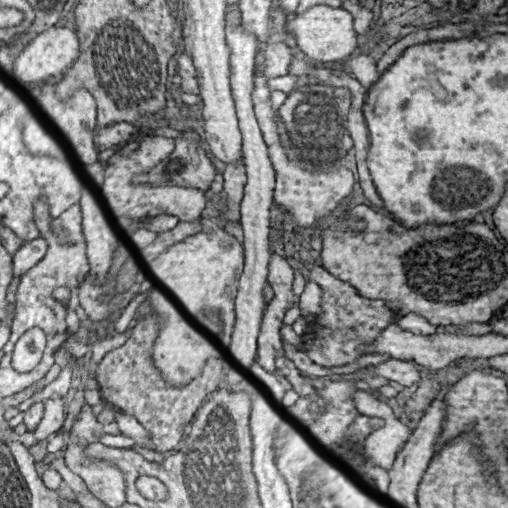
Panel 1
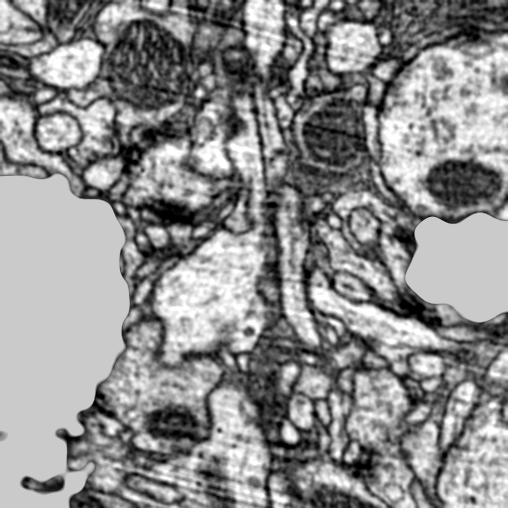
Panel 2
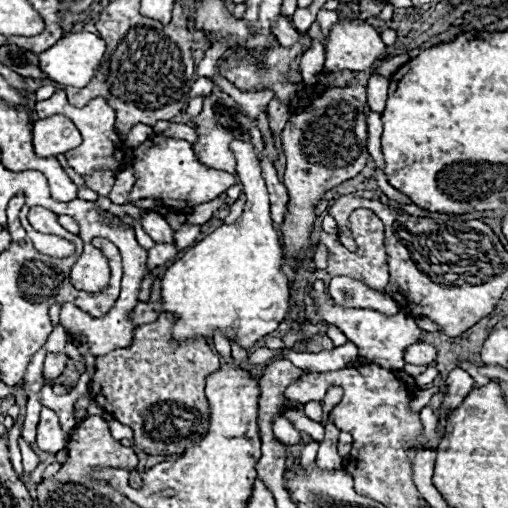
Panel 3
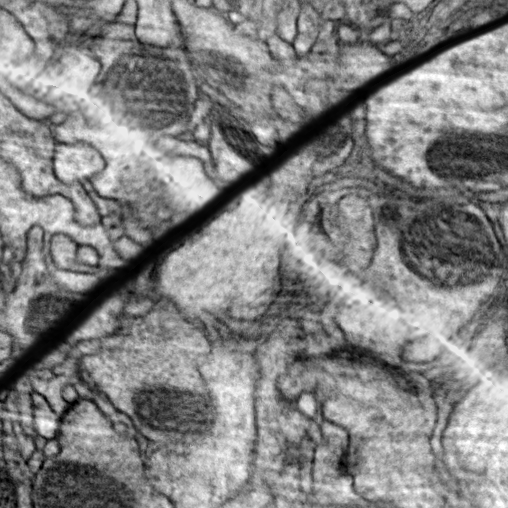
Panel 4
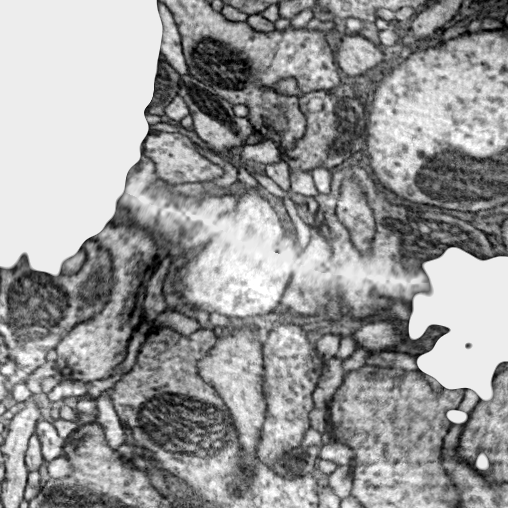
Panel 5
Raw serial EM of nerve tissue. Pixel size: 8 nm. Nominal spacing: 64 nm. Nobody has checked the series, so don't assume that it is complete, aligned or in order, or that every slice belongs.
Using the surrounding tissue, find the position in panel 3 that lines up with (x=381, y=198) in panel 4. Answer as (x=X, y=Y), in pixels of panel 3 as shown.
(x=392, y=211)

